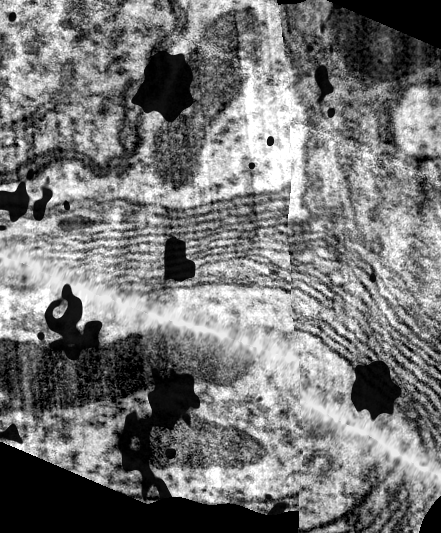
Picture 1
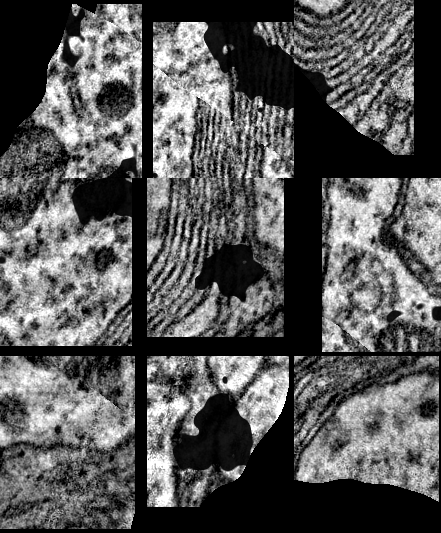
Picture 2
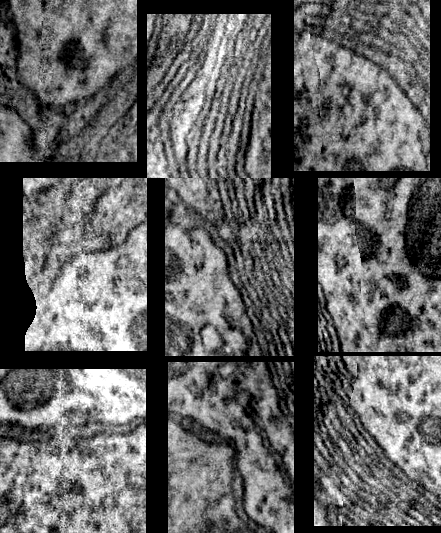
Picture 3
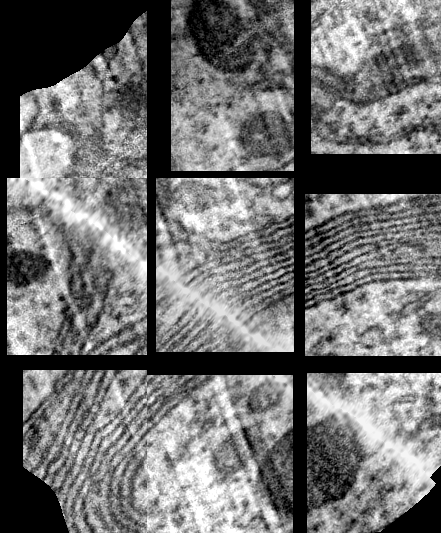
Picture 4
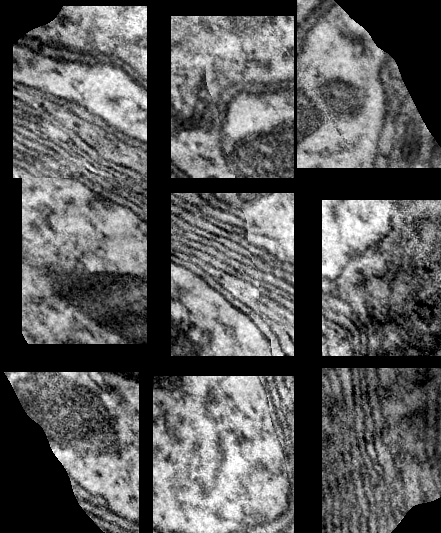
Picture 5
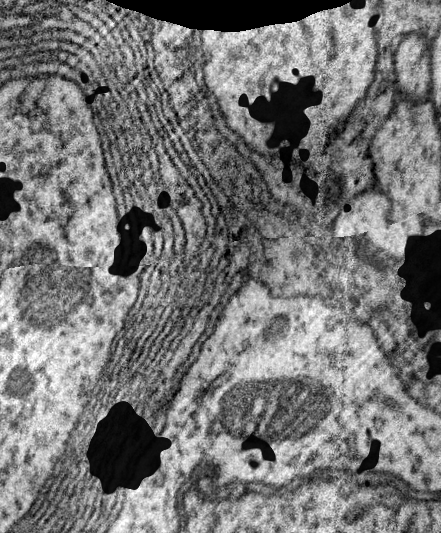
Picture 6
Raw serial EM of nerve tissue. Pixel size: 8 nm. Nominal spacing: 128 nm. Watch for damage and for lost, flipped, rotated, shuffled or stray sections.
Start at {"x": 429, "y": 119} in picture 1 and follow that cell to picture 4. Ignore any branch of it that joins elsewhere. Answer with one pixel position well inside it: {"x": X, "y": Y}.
{"x": 42, "y": 160}

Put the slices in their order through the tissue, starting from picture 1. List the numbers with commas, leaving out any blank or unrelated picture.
1, 5, 6, 2, 3, 4

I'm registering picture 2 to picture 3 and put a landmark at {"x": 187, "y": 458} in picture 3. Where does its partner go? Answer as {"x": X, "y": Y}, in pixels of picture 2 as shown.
{"x": 435, "y": 243}

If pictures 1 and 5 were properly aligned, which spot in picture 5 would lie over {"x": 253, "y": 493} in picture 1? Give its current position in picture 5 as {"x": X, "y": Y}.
{"x": 103, "y": 501}

